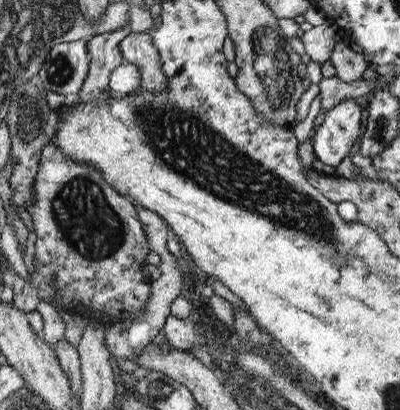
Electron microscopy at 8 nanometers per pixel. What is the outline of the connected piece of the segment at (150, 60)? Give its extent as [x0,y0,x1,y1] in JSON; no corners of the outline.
[119,32,165,92]

